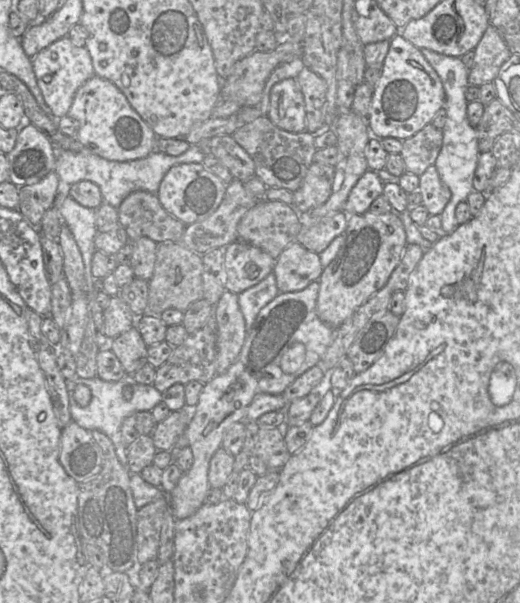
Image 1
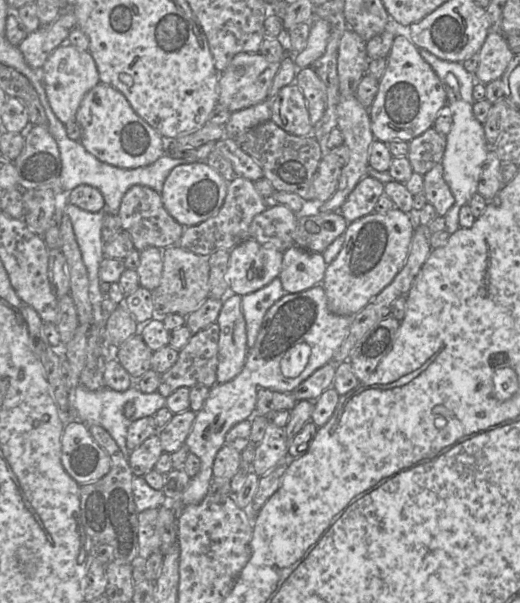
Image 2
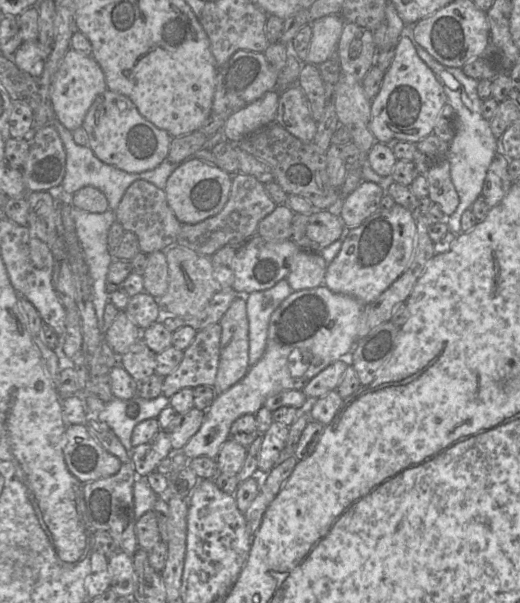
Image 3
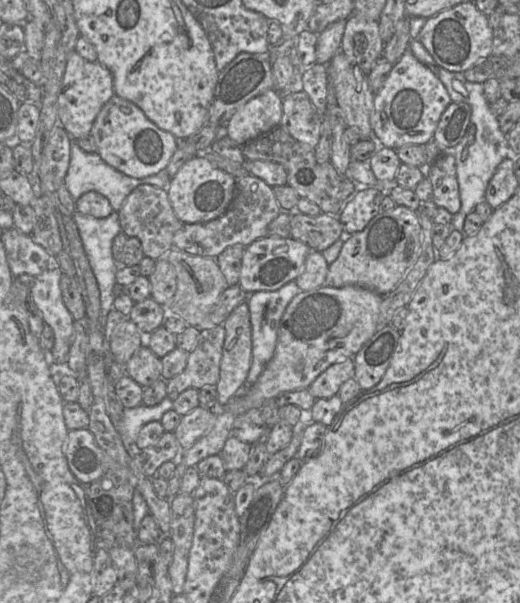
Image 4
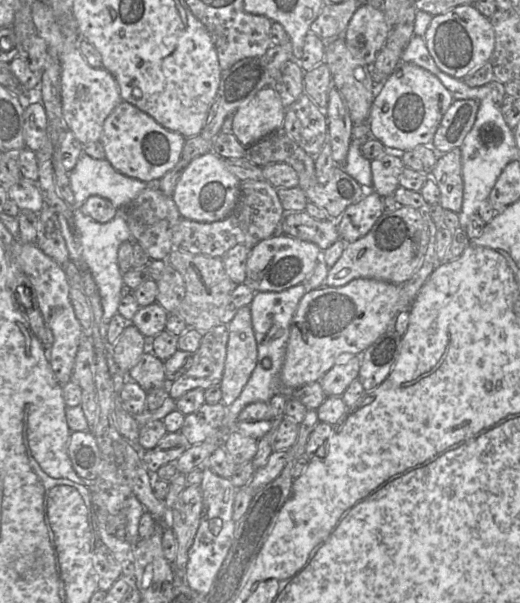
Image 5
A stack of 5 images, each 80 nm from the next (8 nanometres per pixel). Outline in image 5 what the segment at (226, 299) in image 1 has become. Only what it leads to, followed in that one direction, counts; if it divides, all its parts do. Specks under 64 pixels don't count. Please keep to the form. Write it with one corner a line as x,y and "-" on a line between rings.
250,306
240,308
228,324
229,340
220,383
222,401
229,407
241,394
257,364
257,344

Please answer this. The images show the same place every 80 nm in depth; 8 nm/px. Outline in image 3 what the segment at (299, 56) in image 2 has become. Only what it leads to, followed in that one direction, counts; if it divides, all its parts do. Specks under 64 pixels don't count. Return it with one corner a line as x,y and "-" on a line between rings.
327,15
312,22
312,38
305,63
319,65
338,52
345,25
340,15

